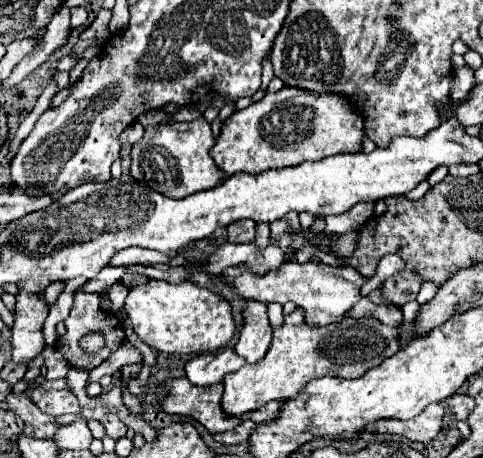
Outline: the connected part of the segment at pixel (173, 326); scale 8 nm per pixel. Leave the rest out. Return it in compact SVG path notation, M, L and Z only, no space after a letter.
M154 279L144 285L136 285L126 297L126 313L140 341L154 351L164 353L200 355L216 351L226 347L236 331L230 303L208 289L200 289L192 281L168 283Z

